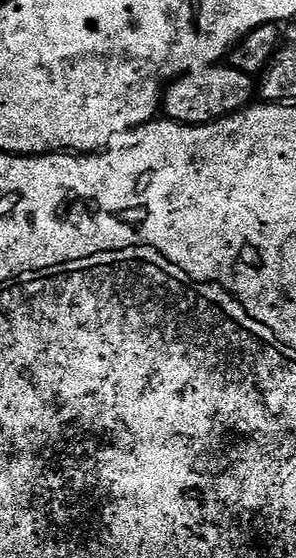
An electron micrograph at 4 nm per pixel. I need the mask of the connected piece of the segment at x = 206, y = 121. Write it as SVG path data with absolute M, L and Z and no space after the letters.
M230 65L200 67L198 71L188 71L178 79L166 84L161 111L172 124L188 127L206 127L218 119L234 117L252 102L251 94L257 91L257 83L244 71Z

